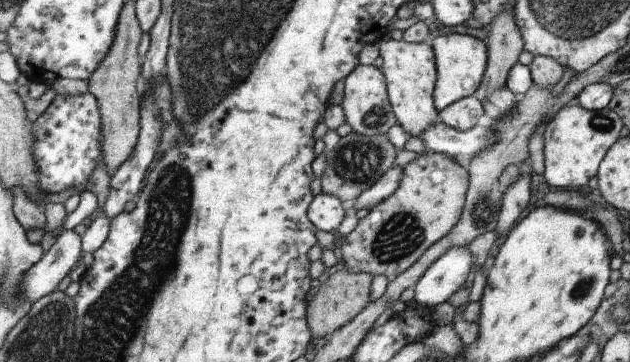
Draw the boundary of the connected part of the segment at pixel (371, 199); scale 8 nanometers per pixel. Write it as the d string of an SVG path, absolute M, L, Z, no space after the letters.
M390 166L378 181L374 182L366 191L363 191L349 205L355 206L357 210L367 207L370 209L377 203L384 201L399 186L402 177L402 168Z

